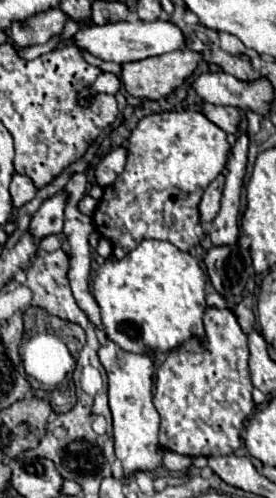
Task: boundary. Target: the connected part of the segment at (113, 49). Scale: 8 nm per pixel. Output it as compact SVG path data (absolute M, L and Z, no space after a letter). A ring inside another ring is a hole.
M119 21L111 25L87 25L77 31L75 35L75 45L81 49L87 49L95 57L103 61L115 61L119 65L129 63L129 61L141 61L147 57L163 55L169 51L177 51L185 47L187 39L183 31L171 23L171 21L153 21L153 23L143 23L143 21Z

